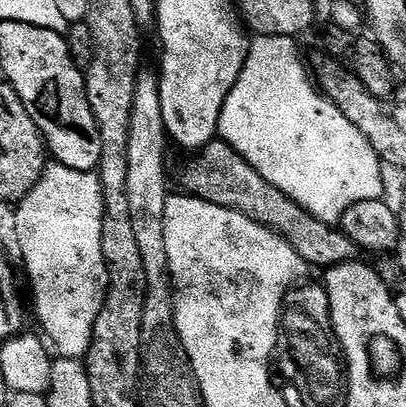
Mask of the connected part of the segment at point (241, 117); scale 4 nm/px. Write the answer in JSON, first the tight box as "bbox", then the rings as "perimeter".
{"bbox":[218,35,386,225],"perimeter":[[[254,35],[251,43],[248,45],[248,52],[245,56],[245,64],[242,66],[242,72],[238,76],[237,84],[229,92],[225,105],[222,108],[222,114],[218,122],[218,133],[220,139],[226,140],[227,143],[237,153],[243,157],[255,170],[259,170],[259,174],[263,174],[263,178],[267,178],[267,182],[271,182],[271,186],[279,186],[279,190],[283,190],[283,194],[287,194],[287,198],[291,198],[299,206],[303,206],[303,210],[312,212],[315,218],[319,218],[319,222],[324,224],[340,225],[343,214],[355,202],[367,202],[368,200],[380,200],[386,194],[385,180],[381,177],[383,165],[380,158],[375,154],[375,150],[367,142],[367,138],[363,138],[363,134],[359,134],[359,130],[355,125],[345,117],[335,105],[327,99],[316,87],[311,86],[311,72],[305,69],[305,64],[301,61],[301,56],[297,53],[294,37],[291,36],[259,36]]]}

